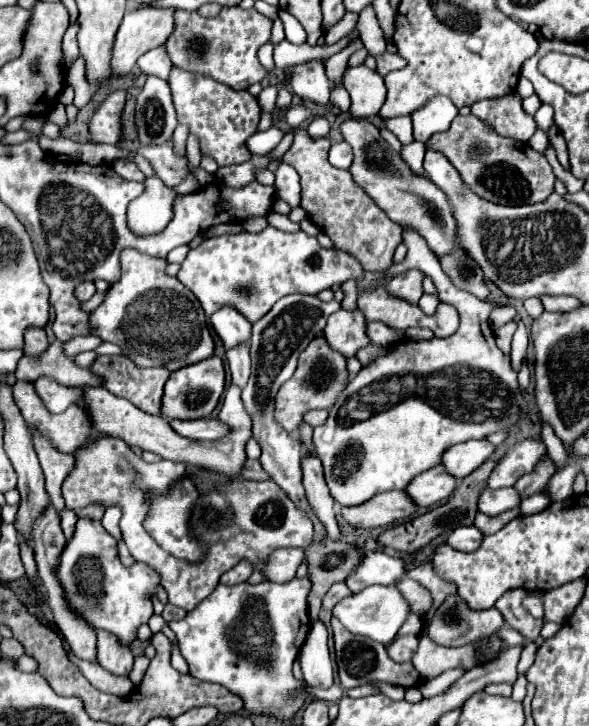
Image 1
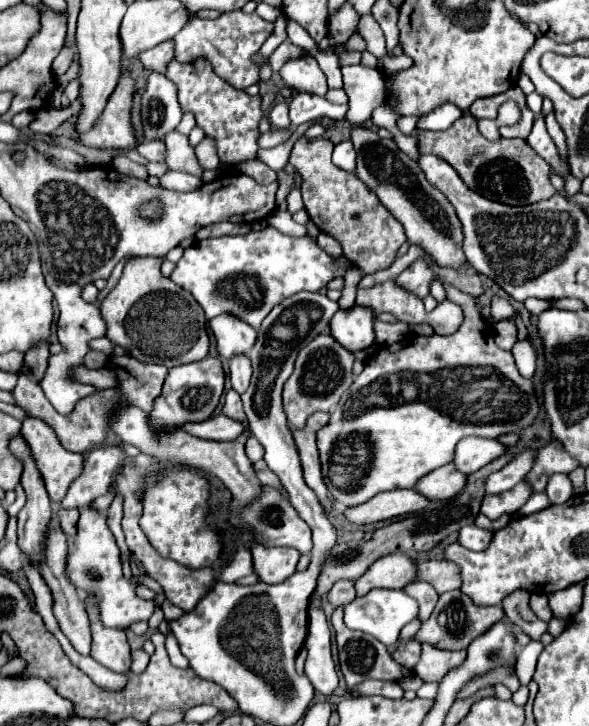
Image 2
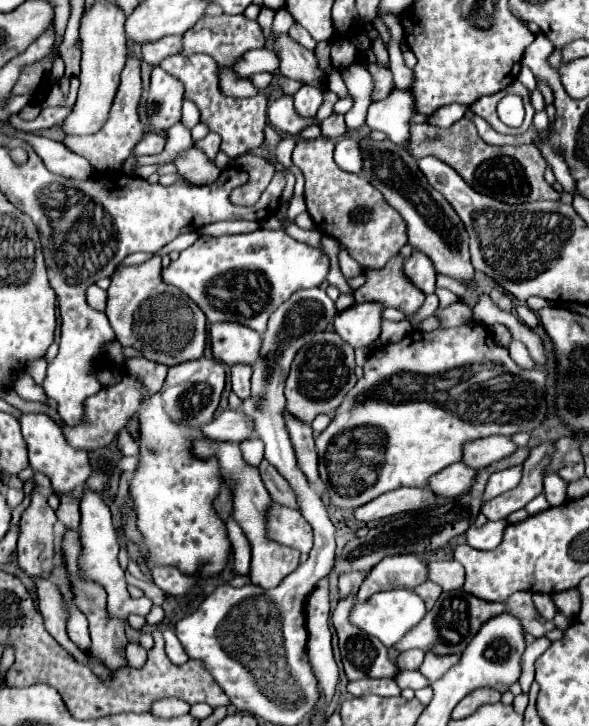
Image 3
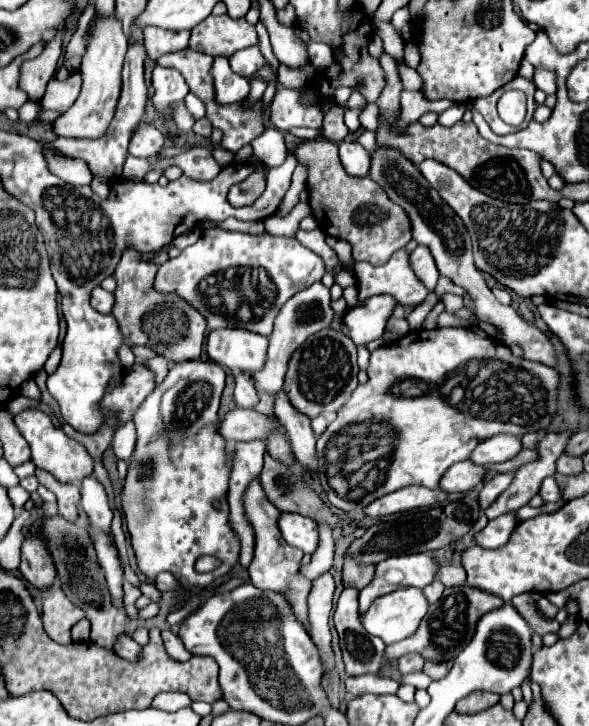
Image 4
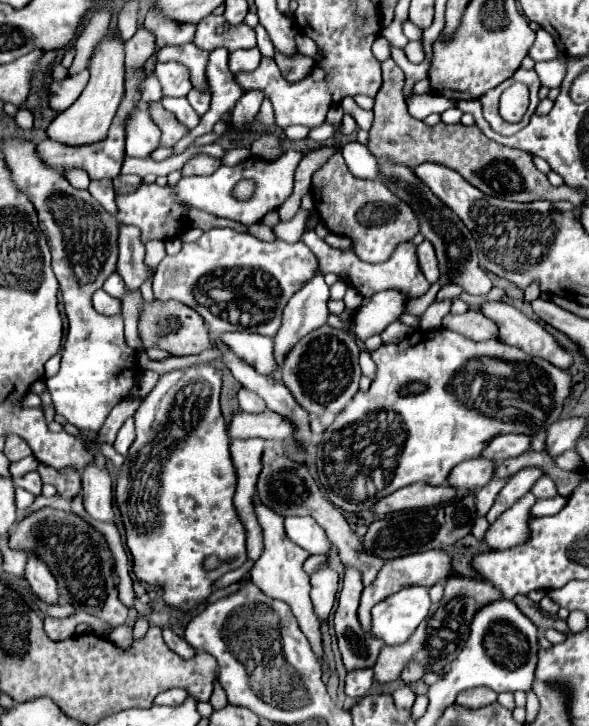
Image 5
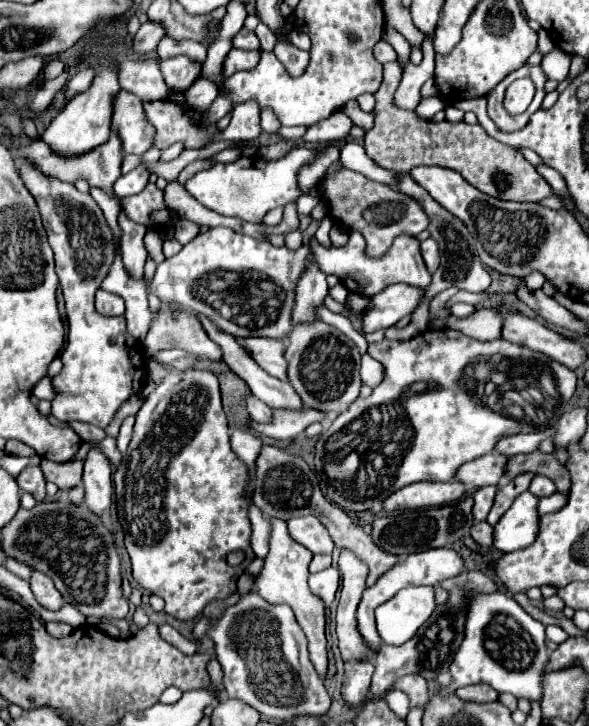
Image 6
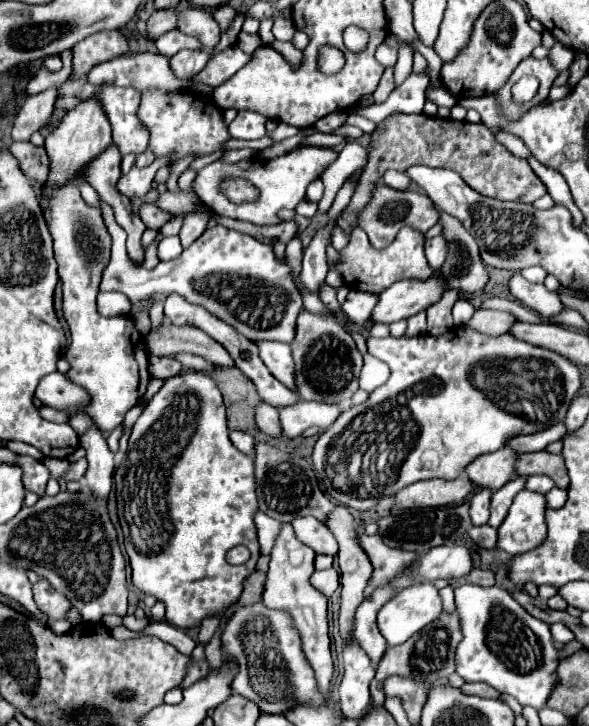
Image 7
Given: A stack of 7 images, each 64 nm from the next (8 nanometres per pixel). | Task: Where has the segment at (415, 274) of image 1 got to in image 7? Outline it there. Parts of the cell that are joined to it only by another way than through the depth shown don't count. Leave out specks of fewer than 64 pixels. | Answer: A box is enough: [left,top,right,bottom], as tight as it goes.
[424,236,448,270]

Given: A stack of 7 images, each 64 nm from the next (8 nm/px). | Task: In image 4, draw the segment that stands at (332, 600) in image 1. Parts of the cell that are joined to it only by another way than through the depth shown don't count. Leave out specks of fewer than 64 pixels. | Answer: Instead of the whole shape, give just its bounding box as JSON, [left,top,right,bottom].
[344,552,374,590]

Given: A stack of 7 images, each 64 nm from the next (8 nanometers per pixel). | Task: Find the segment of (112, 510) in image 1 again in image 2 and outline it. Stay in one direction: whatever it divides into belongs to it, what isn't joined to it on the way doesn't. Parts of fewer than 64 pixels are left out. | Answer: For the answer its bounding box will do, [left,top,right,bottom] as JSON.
[107,495,131,556]

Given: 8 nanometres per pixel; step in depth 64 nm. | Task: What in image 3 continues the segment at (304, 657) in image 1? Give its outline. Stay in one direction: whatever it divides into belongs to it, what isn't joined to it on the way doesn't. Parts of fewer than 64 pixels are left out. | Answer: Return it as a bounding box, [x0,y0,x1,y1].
[304,578,338,700]

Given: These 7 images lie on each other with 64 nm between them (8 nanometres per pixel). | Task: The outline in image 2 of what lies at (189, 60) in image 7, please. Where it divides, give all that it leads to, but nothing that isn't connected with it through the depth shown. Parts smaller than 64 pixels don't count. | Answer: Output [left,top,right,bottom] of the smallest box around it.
[142,72,182,140]

